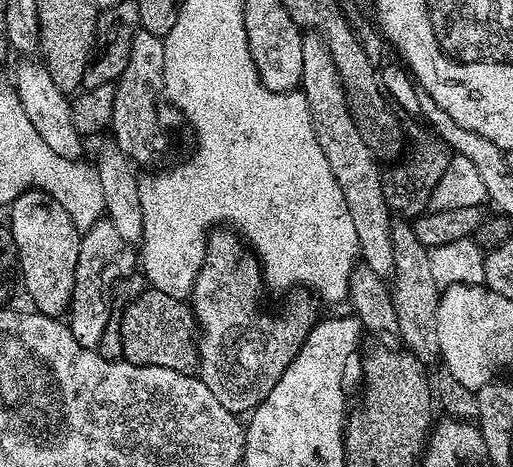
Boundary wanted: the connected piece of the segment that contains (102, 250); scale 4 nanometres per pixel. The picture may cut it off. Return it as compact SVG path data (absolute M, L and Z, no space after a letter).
M105 217L99 218L91 228L82 232L69 308L69 326L73 337L82 347L98 348L101 333L105 333L105 325L109 325L113 318L111 286L114 285L115 279L129 274L133 269L135 271L136 267L136 250L132 244L125 241L125 237L121 237L121 233L117 233L113 221Z

